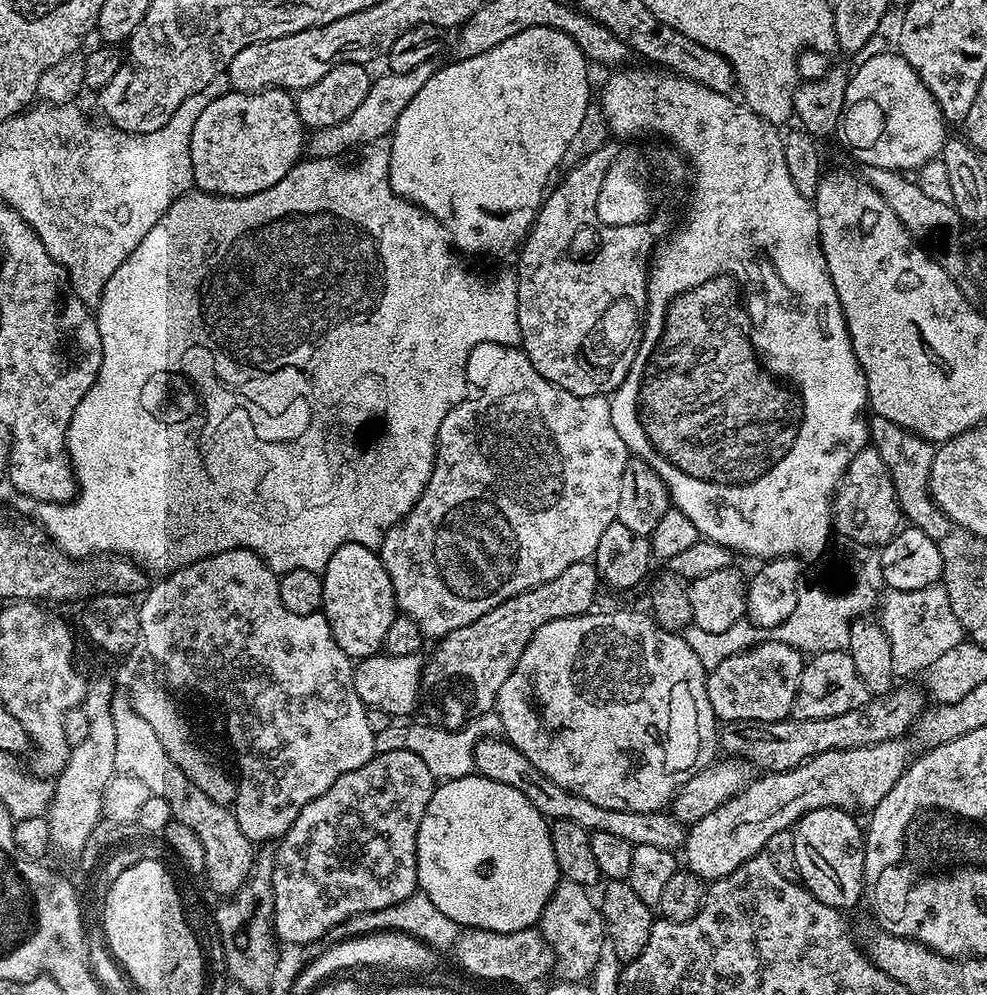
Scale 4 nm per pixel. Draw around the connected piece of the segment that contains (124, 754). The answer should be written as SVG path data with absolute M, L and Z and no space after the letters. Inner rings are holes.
M117 694L112 697L112 713L114 714L114 766L122 776L133 776L143 782L149 796L166 798L170 802L172 818L182 822L182 826L190 826L194 834L198 834L198 842L202 842L204 851L203 875L208 876L208 884L220 895L227 898L237 892L250 874L254 859L253 841L242 834L236 821L236 813L231 807L214 802L214 798L206 798L186 774L174 763L174 758L166 754L158 734L154 734L154 726L134 710L131 699L127 695Z

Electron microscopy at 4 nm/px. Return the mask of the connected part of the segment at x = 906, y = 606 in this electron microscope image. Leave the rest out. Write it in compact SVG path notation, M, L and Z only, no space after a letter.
M943 583L931 584L922 590L888 590L879 605L879 623L890 638L890 662L894 662L897 678L922 674L932 662L949 653L966 640L964 627L958 622Z

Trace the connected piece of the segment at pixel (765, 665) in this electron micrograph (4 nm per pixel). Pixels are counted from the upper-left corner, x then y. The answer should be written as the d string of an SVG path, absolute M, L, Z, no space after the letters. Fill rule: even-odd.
M769 640L726 658L706 676L710 706L717 721L769 724L789 719L805 663L796 648Z

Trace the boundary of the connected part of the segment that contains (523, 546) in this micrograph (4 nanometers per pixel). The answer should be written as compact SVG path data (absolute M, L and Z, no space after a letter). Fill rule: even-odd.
M482 342L474 346L474 350L470 350L470 358L464 373L468 375L468 383L474 391L465 396L461 404L454 406L450 414L446 414L446 418L442 418L442 426L436 439L436 460L432 464L428 486L422 490L410 514L384 533L384 543L378 549L380 560L386 566L386 574L390 574L390 582L394 586L397 609L413 619L423 635L428 638L439 638L462 626L470 626L470 622L482 618L482 614L494 610L494 606L498 606L506 598L514 598L558 578L558 574L574 566L574 562L592 560L598 550L598 538L602 538L606 526L616 523L622 470L626 470L626 462L630 459L626 442L622 442L622 438L618 438L618 430L614 430L614 418L610 418L609 397L604 394L570 394L554 386L554 382L546 382L546 378L542 378L542 374L534 370L523 347Z

